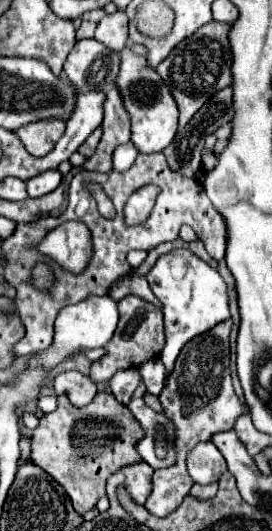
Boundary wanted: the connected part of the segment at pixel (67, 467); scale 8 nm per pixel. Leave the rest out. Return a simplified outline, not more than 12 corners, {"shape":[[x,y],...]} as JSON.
{"shape":[[112,393],[58,397],[30,459],[84,515],[142,461],[140,423]]}

